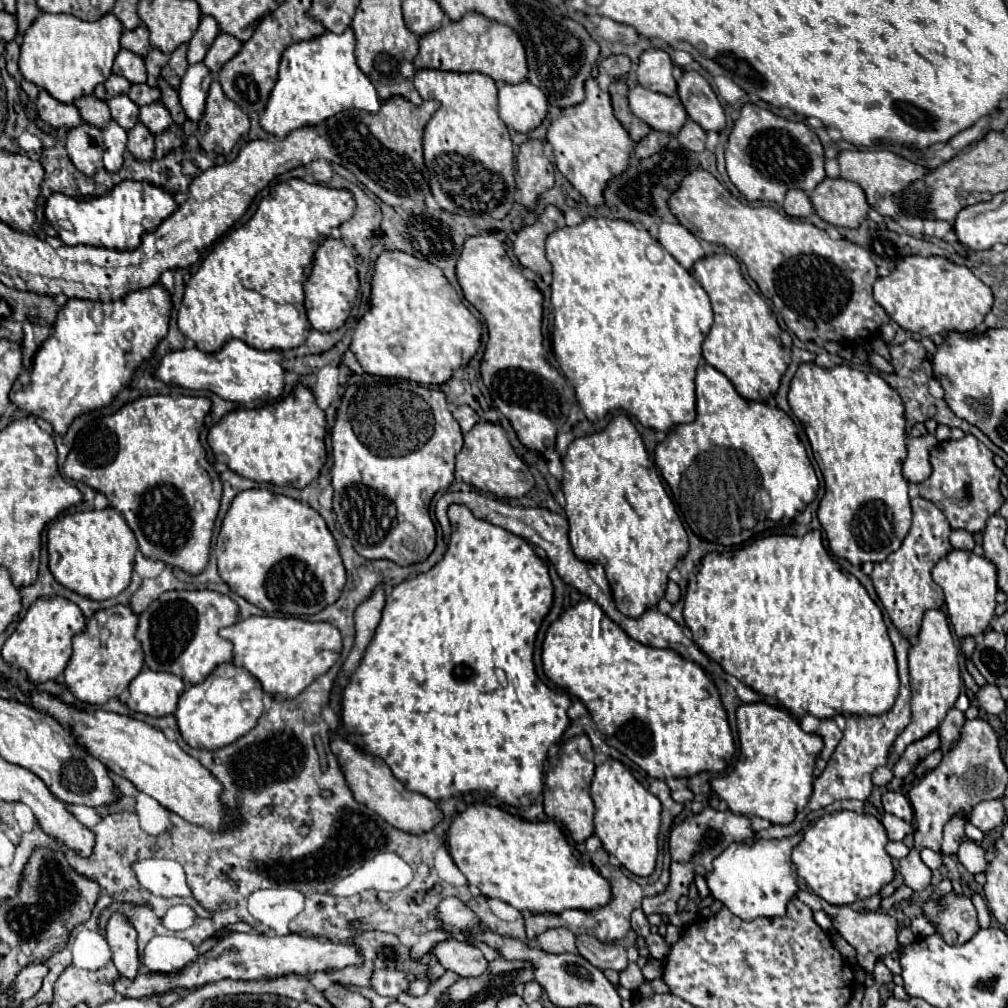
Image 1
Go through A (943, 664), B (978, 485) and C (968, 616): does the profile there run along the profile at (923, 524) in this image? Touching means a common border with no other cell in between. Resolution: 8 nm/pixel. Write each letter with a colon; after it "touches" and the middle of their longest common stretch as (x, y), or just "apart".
A: touches (923, 615)
B: touches (938, 509)
C: touches (936, 582)

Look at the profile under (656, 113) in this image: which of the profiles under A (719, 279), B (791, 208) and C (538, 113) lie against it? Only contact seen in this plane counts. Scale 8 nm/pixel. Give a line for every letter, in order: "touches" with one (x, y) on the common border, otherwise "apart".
A: apart
B: apart
C: apart

